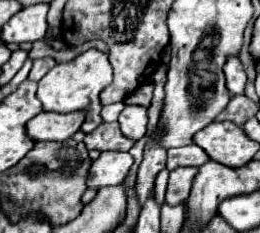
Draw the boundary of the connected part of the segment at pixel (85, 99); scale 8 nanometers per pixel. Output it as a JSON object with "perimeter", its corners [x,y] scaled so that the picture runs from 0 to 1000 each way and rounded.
{"perimeter":[[[346,210],[300,245],[285,245],[262,270],[223,270],[200,305],[185,305],[146,348],[146,425],[162,442],[162,476],[208,476],[208,485],[277,485],[277,476],[323,476],[331,511],[315,528],[315,562],[346,571],[362,545],[392,528],[385,511],[385,391],[431,356],[431,279],[408,227],[377,210]]]}

